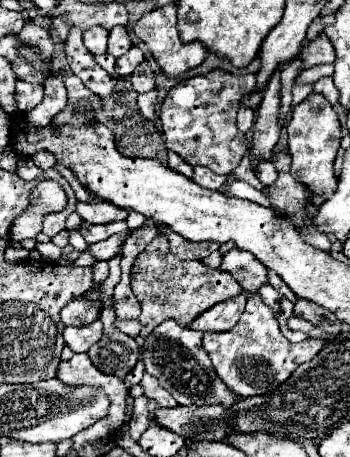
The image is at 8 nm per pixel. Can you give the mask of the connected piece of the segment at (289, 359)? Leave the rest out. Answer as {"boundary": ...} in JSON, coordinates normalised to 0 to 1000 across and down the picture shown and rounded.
{"boundary":[[[743,643],[709,652],[709,674],[697,678],[686,705],[651,726],[589,726],[577,740],[577,761],[600,779],[617,818],[674,867],[737,867],[777,858],[806,840],[863,792],[886,792],[926,757],[914,740],[880,740],[857,753],[823,748],[800,718],[794,700],[777,691],[771,674],[743,656]]]}

